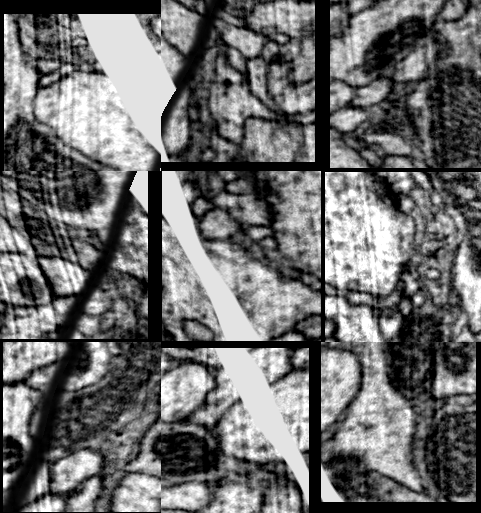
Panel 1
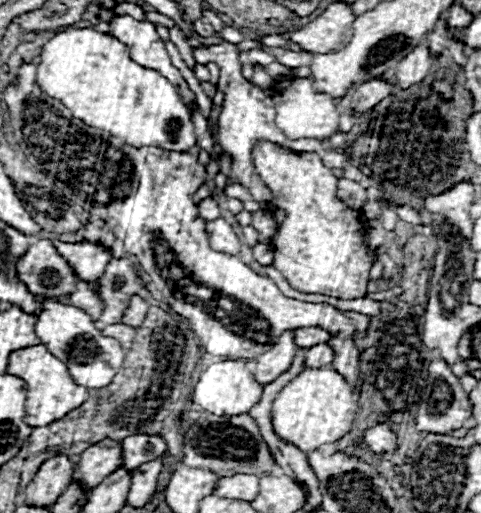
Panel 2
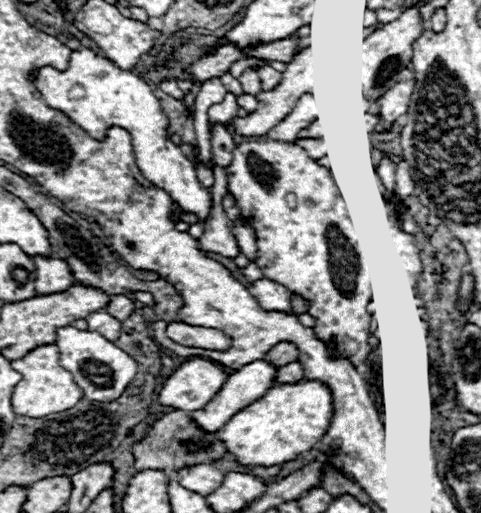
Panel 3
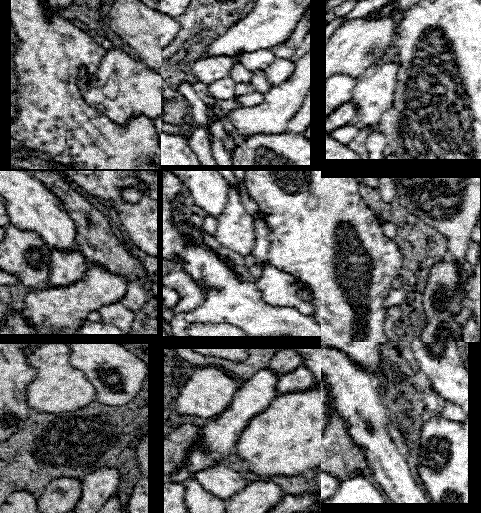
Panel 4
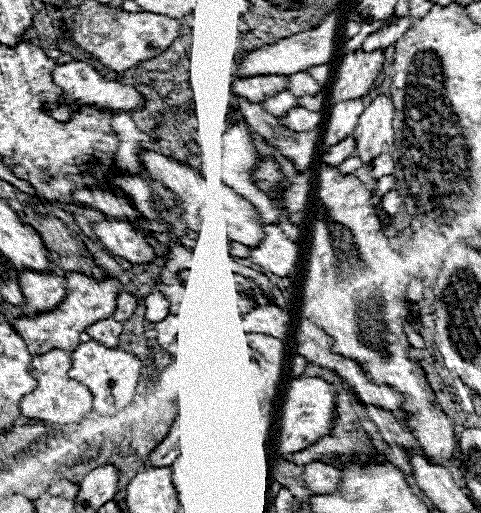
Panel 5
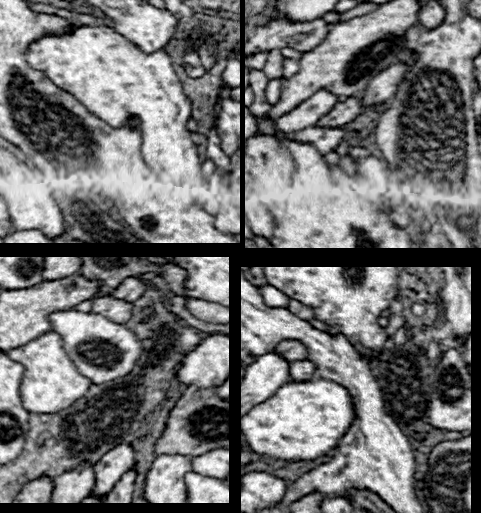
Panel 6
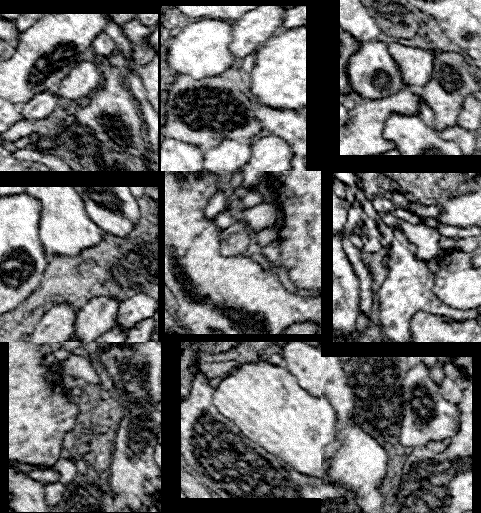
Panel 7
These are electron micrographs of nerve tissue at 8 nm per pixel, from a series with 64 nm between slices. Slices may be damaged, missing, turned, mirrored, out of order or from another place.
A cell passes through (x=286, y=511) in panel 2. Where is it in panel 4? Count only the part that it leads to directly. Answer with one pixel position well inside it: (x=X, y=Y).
(x=251, y=506)

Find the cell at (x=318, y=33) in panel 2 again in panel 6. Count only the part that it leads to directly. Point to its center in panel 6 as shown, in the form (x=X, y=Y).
(x=277, y=34)

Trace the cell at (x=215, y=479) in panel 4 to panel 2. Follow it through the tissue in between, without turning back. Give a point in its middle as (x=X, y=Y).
(x=239, y=487)

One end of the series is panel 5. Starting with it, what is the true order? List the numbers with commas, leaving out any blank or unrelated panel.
5, 4, 3, 6, 1, 7, 2

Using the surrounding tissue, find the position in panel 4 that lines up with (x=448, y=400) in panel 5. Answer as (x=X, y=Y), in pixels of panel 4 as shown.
(x=413, y=392)

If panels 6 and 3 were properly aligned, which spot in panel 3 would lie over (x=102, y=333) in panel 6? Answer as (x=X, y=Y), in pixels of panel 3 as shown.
(x=95, y=350)

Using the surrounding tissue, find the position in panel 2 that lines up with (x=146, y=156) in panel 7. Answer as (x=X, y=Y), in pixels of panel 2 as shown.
(x=462, y=137)

